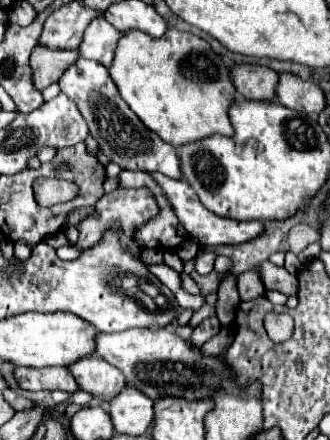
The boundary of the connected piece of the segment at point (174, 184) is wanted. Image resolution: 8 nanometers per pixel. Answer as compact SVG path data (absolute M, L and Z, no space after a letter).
M153 174L153 180L157 180L157 184L163 188L175 216L179 218L179 222L183 224L183 228L187 230L187 234L197 240L197 244L203 244L203 246L217 246L217 244L241 244L241 242L247 242L251 238L255 238L257 234L263 232L263 222L237 222L237 220L229 220L229 218L221 218L213 212L209 212L201 202L199 198L195 196L195 192L191 192L189 184L185 180L171 180L169 176L159 176L159 174Z

